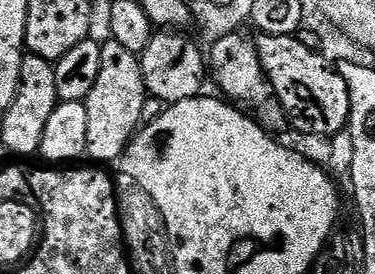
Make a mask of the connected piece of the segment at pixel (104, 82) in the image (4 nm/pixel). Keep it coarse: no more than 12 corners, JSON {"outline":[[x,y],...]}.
{"outline":[[109,38],[84,100],[87,158],[123,157],[142,124],[140,57]]}

